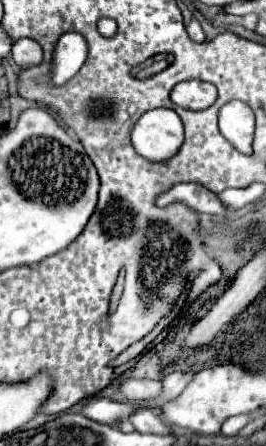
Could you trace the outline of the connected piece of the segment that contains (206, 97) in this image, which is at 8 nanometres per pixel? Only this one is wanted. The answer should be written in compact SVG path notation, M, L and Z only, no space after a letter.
M183 81L171 91L171 101L183 109L207 109L215 103L215 99L215 87L205 81Z

